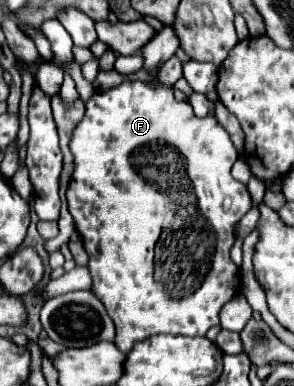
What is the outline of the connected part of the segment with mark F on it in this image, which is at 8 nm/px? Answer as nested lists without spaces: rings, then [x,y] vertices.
[[[123,82],[111,90],[95,92],[93,98],[85,104],[85,116],[77,124],[71,140],[71,152],[75,158],[75,172],[71,176],[71,184],[67,190],[67,204],[69,212],[75,220],[75,228],[83,238],[83,246],[89,254],[89,272],[93,278],[93,294],[103,302],[107,308],[107,314],[111,316],[117,336],[115,346],[127,354],[133,346],[133,342],[139,342],[143,338],[155,336],[155,334],[173,334],[173,336],[205,336],[209,328],[219,326],[219,312],[223,304],[227,304],[239,290],[239,266],[231,260],[229,250],[235,242],[235,226],[237,222],[251,210],[251,196],[247,192],[247,186],[237,182],[231,176],[231,166],[237,160],[237,150],[233,148],[229,134],[219,126],[219,122],[211,118],[197,118],[191,110],[189,102],[179,102],[173,96],[171,88],[151,88],[145,82]]]

